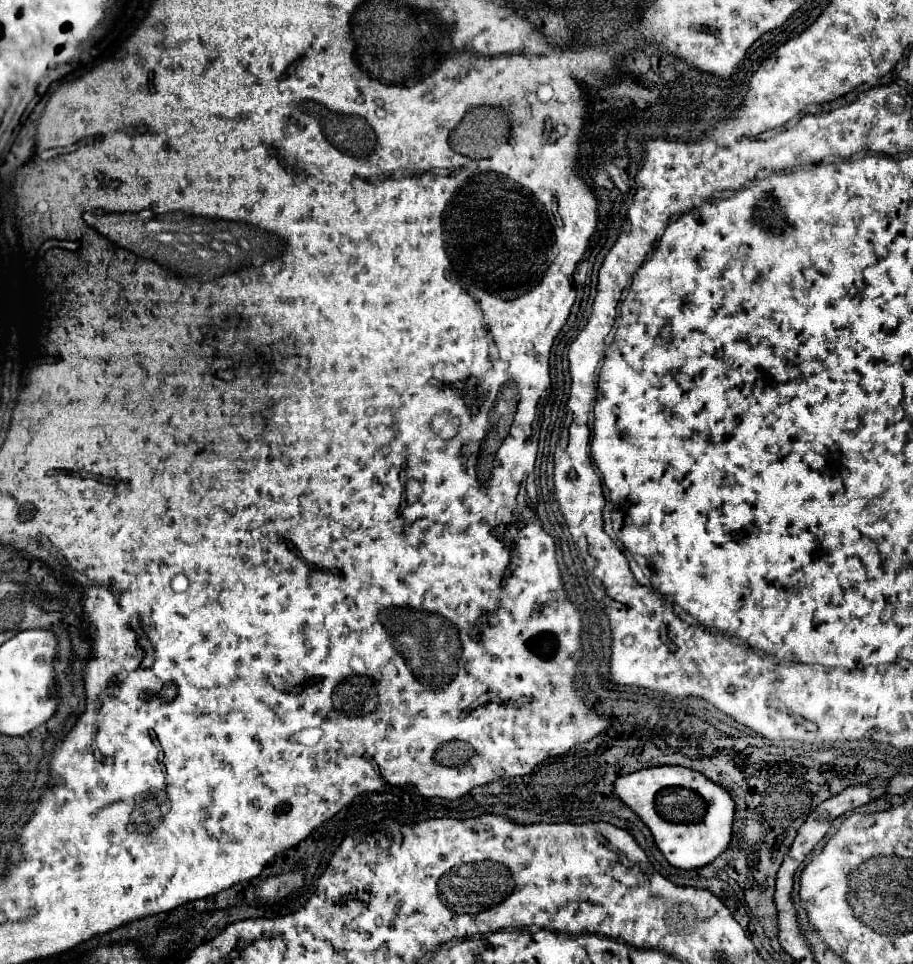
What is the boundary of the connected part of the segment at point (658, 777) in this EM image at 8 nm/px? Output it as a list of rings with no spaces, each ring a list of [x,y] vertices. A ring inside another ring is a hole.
[[[683,766],[637,770],[617,778],[615,794],[649,826],[657,848],[675,868],[703,868],[721,856],[731,842],[735,802],[723,786],[711,782],[697,770]]]

